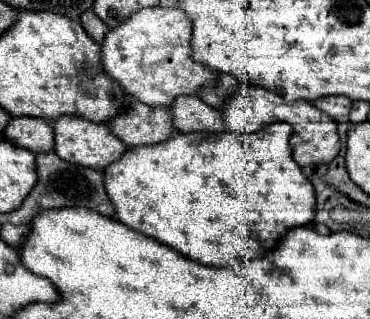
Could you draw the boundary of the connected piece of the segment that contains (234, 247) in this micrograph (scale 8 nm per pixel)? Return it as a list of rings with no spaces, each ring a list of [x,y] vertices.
[[[277,122],[277,124],[269,124],[259,132],[253,134],[237,134],[237,132],[177,132],[173,134],[169,140],[159,142],[159,144],[149,144],[149,146],[131,146],[125,150],[125,154],[111,162],[105,170],[103,170],[103,178],[105,178],[105,190],[109,194],[109,200],[115,206],[115,214],[117,220],[123,222],[125,226],[129,226],[131,230],[137,230],[173,250],[177,250],[179,254],[183,254],[185,258],[191,258],[199,264],[209,264],[209,266],[233,266],[235,262],[241,260],[253,260],[257,256],[261,256],[265,250],[273,248],[275,242],[289,230],[295,226],[309,226],[313,222],[313,214],[315,214],[315,192],[311,182],[307,180],[307,176],[301,172],[301,168],[297,166],[297,162],[291,156],[291,146],[289,146],[289,136],[291,136],[291,126],[285,122]]]

